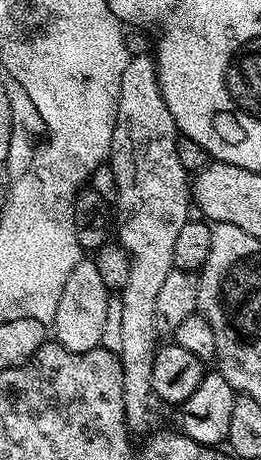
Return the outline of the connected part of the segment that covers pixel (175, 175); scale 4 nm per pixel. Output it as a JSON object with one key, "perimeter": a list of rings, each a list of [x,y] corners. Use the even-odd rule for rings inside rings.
{"perimeter":[[[133,53],[128,59],[126,69],[122,72],[122,84],[118,92],[118,112],[112,137],[110,165],[114,178],[118,180],[116,200],[114,203],[114,234],[119,245],[126,248],[130,262],[130,276],[118,297],[122,306],[122,346],[119,350],[120,367],[122,368],[122,400],[124,401],[124,424],[129,431],[144,430],[151,420],[152,414],[148,405],[154,402],[152,392],[152,365],[158,349],[158,331],[156,328],[156,309],[158,308],[158,292],[162,292],[162,284],[168,273],[172,271],[174,260],[174,243],[182,224],[190,221],[190,174],[182,168],[178,161],[176,140],[178,131],[174,124],[174,116],[170,116],[170,108],[166,108],[166,100],[162,100],[162,92],[156,75],[156,60],[151,53]]]}

